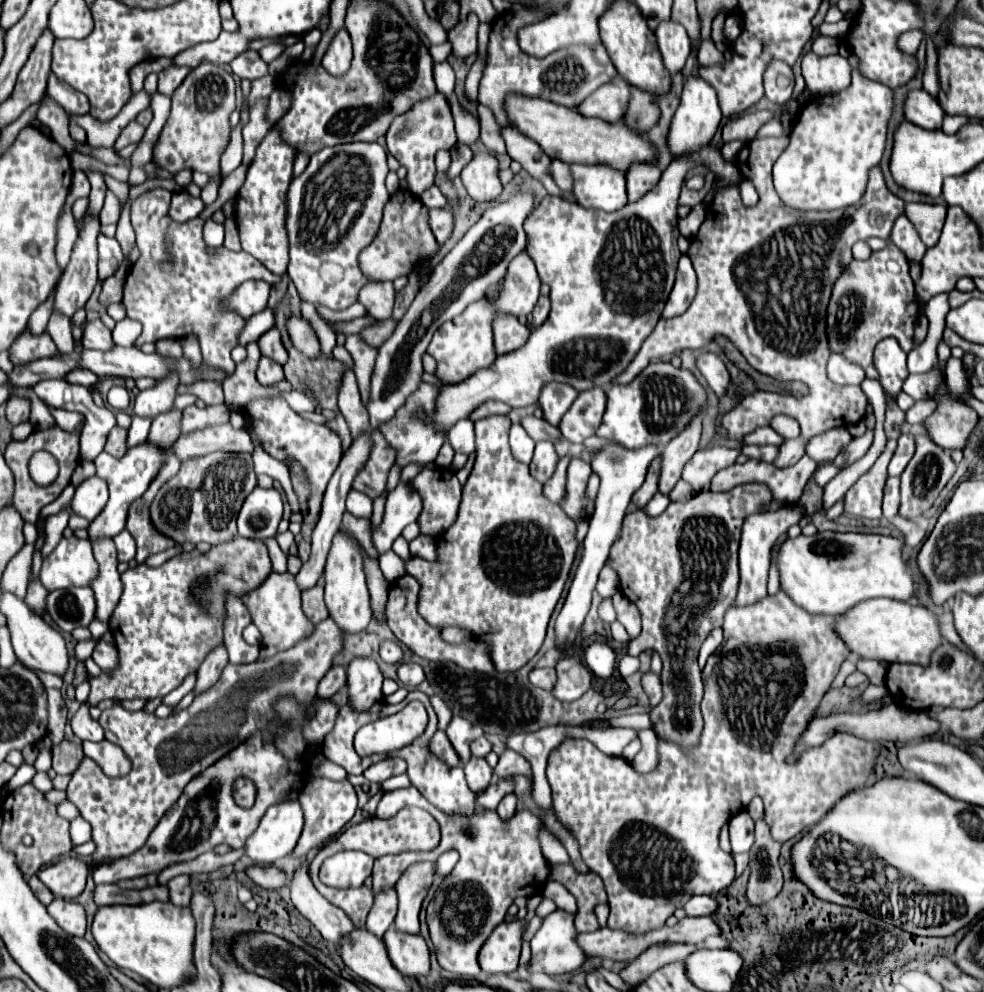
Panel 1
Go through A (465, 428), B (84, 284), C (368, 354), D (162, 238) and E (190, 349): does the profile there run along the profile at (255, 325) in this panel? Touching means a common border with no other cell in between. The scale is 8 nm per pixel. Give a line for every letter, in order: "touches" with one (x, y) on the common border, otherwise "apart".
A: apart
B: apart
C: apart
D: touches (240, 331)
E: apart

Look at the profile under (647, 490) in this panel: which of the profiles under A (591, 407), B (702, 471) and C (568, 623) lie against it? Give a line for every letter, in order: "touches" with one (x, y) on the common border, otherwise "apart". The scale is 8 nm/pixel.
A: apart
B: apart
C: touches (644, 478)

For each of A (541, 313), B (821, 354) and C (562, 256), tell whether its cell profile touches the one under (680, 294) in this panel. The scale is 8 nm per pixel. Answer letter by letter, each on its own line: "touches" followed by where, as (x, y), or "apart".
A: apart
B: touches (695, 294)
C: touches (672, 286)

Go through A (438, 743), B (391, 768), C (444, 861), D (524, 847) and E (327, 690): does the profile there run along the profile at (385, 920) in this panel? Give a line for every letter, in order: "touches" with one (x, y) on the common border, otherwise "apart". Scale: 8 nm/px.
A: apart
B: apart
C: apart
D: touches (384, 889)
E: apart

